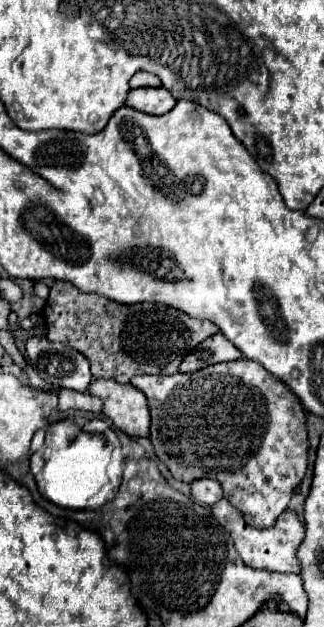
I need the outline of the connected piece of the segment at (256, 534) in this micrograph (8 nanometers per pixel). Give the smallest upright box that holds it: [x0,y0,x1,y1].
[211,499,303,573]

